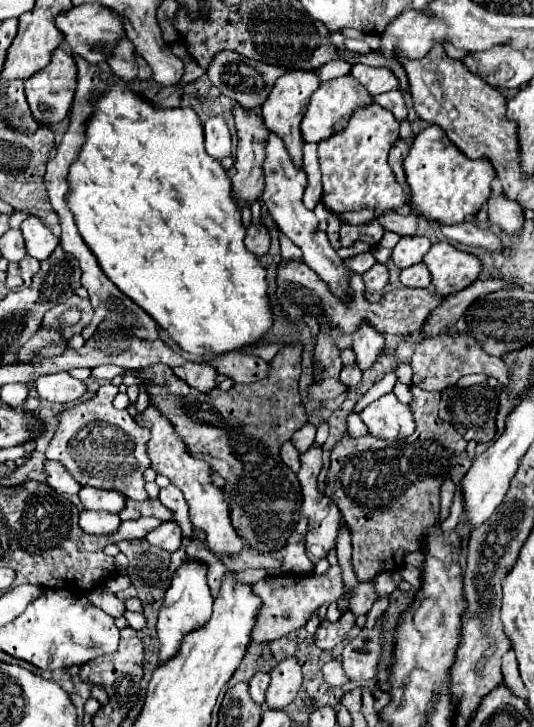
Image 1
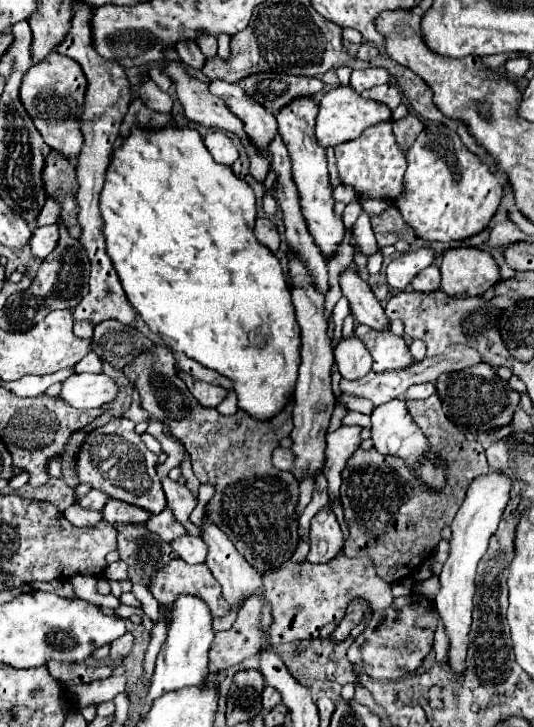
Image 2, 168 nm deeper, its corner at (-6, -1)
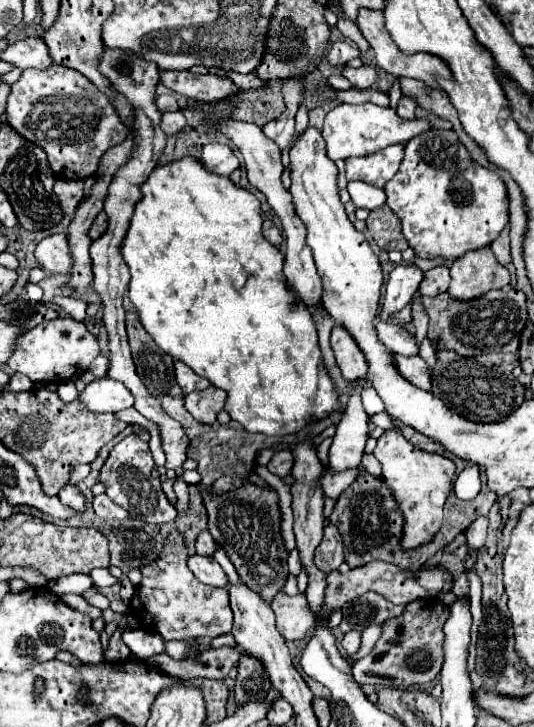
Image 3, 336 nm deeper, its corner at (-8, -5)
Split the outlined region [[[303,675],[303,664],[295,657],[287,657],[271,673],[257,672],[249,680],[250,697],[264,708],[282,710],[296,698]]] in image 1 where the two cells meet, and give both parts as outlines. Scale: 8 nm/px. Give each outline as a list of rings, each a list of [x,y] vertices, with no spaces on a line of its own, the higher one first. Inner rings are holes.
[[[295,657],[280,661],[269,673],[271,677],[266,692],[264,708],[282,710],[296,698],[303,683],[304,668]]]
[[[257,672],[249,680],[249,693],[253,702],[265,705],[266,692],[269,688],[271,677],[269,673]]]

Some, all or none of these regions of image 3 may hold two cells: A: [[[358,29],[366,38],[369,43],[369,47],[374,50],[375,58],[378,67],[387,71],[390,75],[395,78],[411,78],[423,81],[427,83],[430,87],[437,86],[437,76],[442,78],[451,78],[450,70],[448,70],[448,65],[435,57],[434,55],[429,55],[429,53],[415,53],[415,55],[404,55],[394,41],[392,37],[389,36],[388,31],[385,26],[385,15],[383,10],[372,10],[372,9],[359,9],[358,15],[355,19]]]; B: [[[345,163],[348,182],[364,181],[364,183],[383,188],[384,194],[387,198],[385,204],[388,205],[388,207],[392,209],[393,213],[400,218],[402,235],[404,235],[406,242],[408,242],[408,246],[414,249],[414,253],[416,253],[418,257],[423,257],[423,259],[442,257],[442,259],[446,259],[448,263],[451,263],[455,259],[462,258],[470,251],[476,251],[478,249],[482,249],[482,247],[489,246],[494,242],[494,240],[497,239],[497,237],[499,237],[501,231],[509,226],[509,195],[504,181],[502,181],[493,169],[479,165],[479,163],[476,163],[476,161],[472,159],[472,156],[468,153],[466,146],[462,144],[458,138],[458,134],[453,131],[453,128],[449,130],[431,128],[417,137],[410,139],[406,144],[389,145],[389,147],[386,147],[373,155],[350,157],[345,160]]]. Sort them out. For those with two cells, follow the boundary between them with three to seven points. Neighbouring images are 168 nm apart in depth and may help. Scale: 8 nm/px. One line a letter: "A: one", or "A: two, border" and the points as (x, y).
A: one
B: two, border (405, 144), (399, 167), (383, 185), (383, 188)

